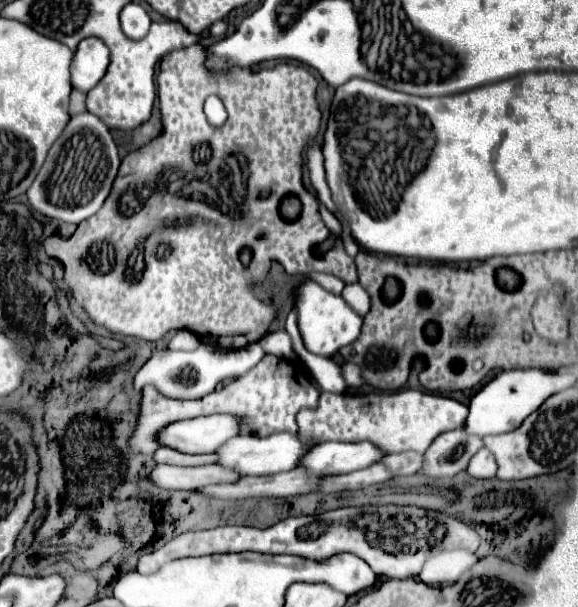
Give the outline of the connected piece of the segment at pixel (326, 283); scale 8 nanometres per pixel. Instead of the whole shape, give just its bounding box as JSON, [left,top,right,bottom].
[308,272,344,294]

